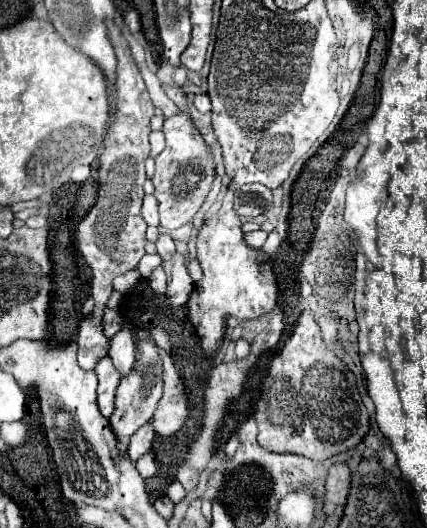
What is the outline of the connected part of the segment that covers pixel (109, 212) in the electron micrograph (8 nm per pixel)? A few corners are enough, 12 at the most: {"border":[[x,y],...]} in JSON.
{"border":[[115,24],[117,114],[99,198],[77,226],[93,312],[79,366],[107,354],[113,278],[145,254],[141,218],[153,102]]}

